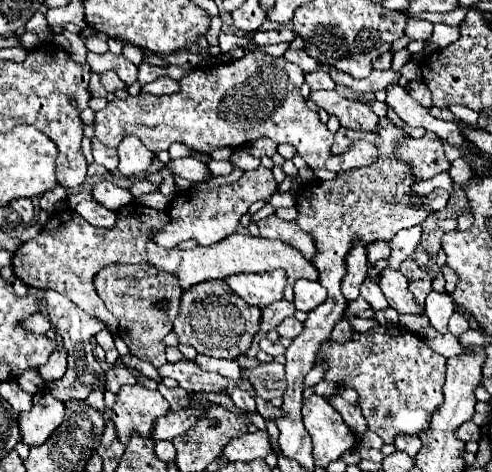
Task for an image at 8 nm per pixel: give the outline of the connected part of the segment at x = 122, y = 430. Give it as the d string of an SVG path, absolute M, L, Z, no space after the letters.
M122 385L118 399L110 409L110 419L116 425L122 443L128 443L128 433L140 433L142 437L152 435L152 425L158 417L170 411L170 403L158 393L142 385Z

